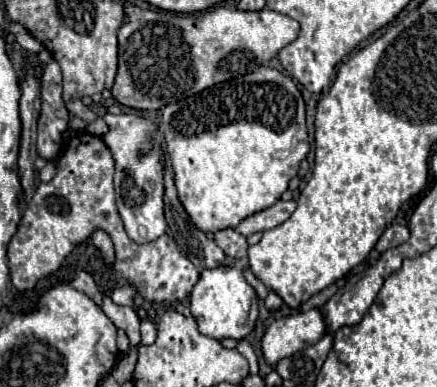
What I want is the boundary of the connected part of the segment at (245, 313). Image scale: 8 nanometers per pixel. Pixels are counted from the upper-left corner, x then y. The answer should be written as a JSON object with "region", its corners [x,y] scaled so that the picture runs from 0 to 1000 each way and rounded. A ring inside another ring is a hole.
{"region":[[[492,690],[469,695],[437,752],[437,809],[455,840],[455,855],[487,876],[561,876],[579,850],[593,814],[593,773],[584,747],[556,716],[556,700],[542,690]]]}

